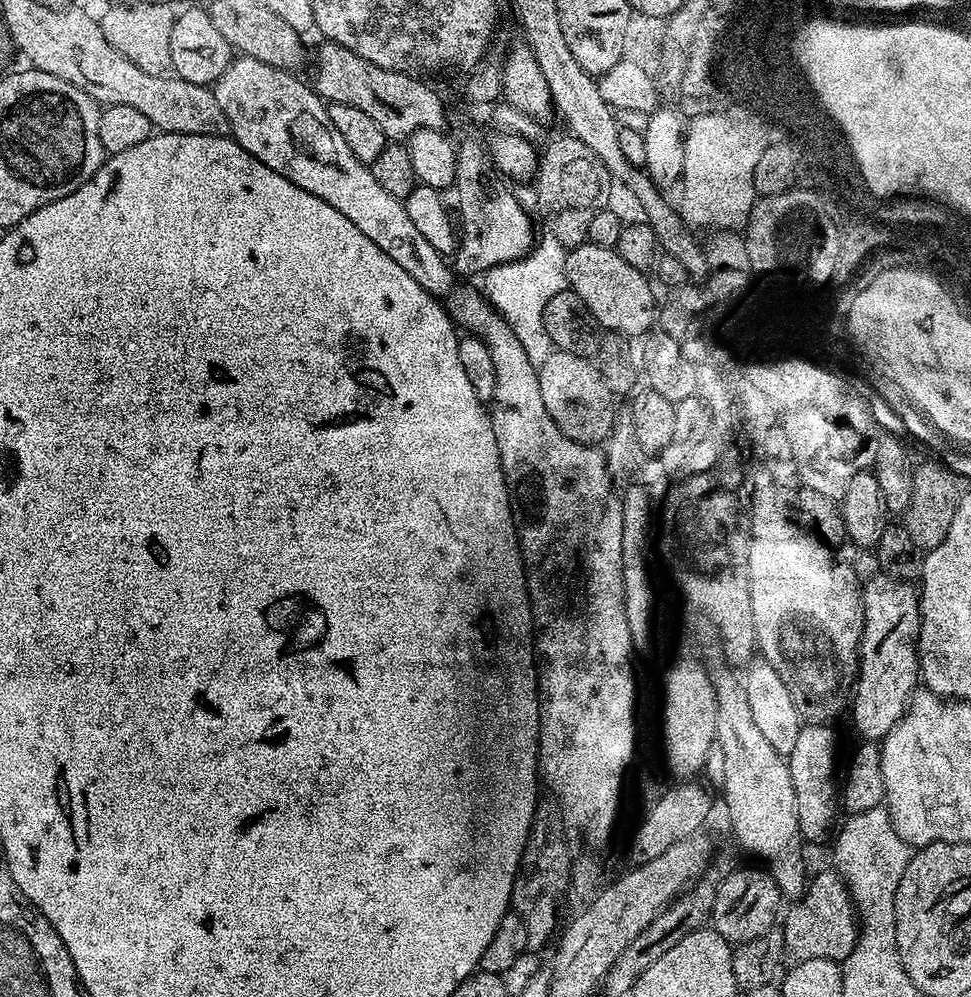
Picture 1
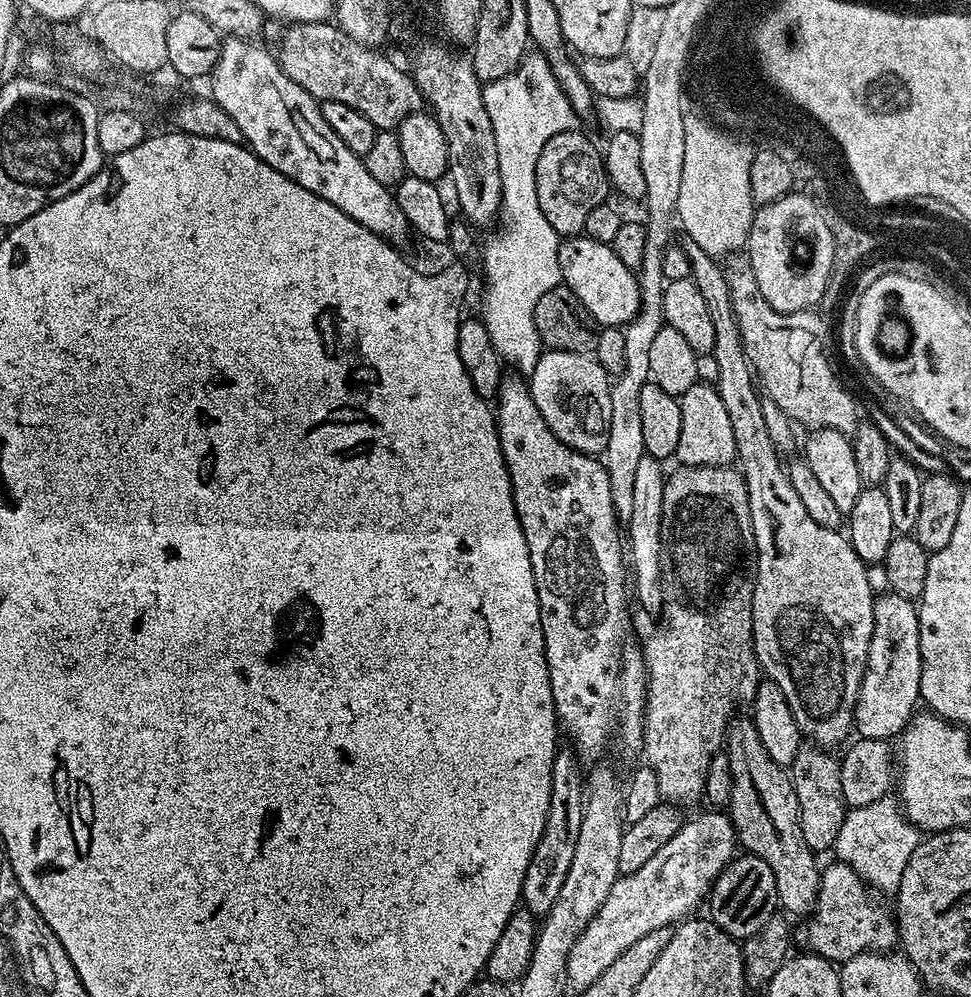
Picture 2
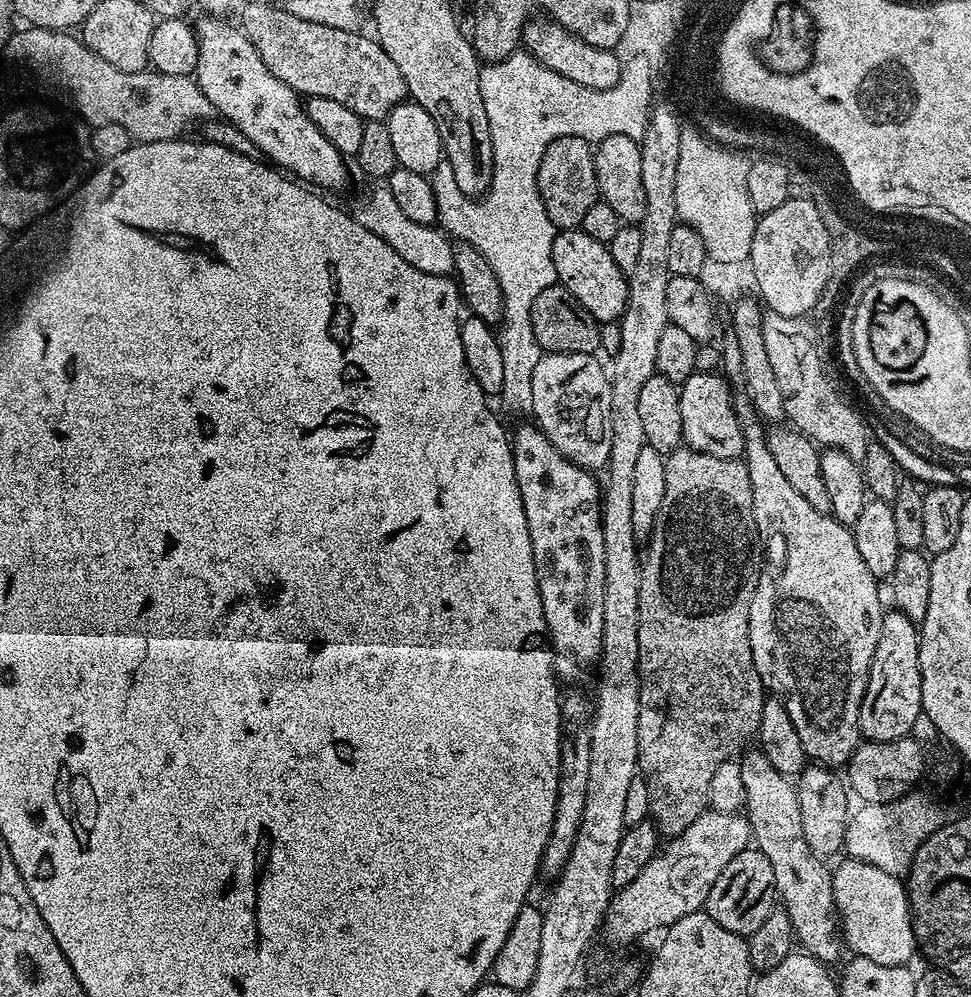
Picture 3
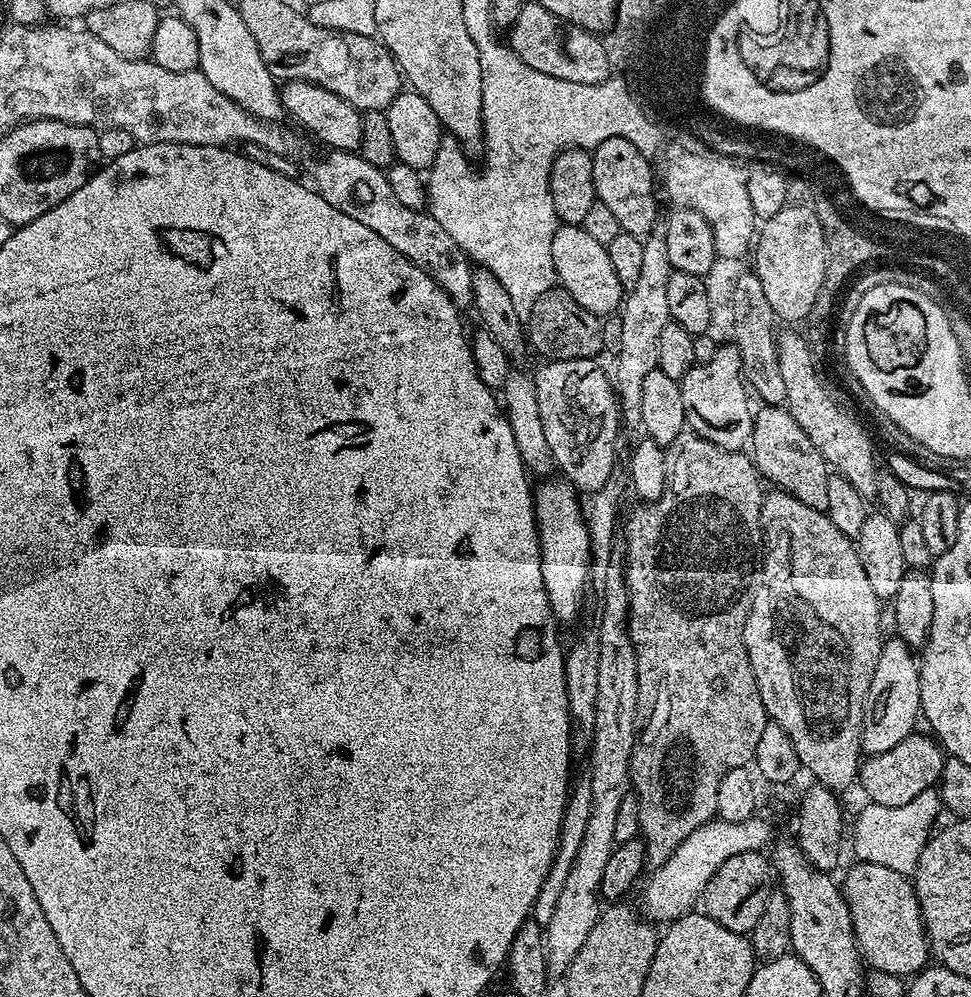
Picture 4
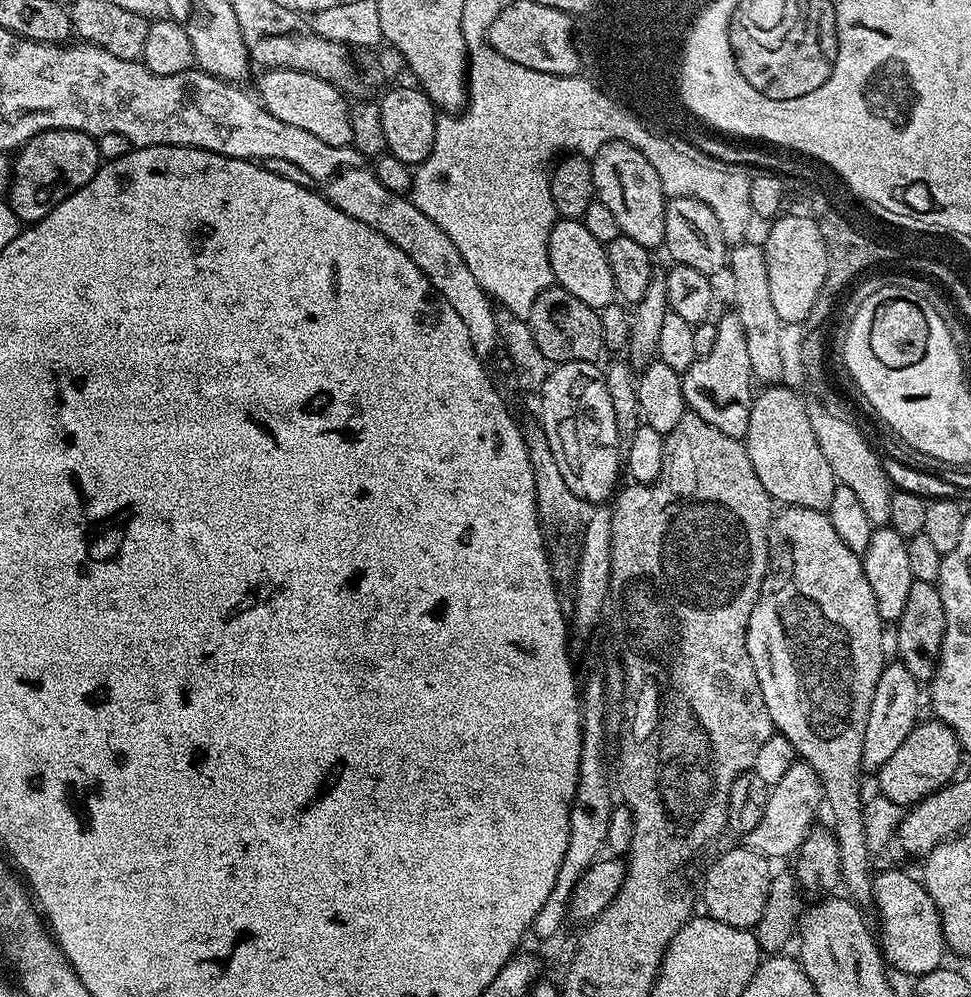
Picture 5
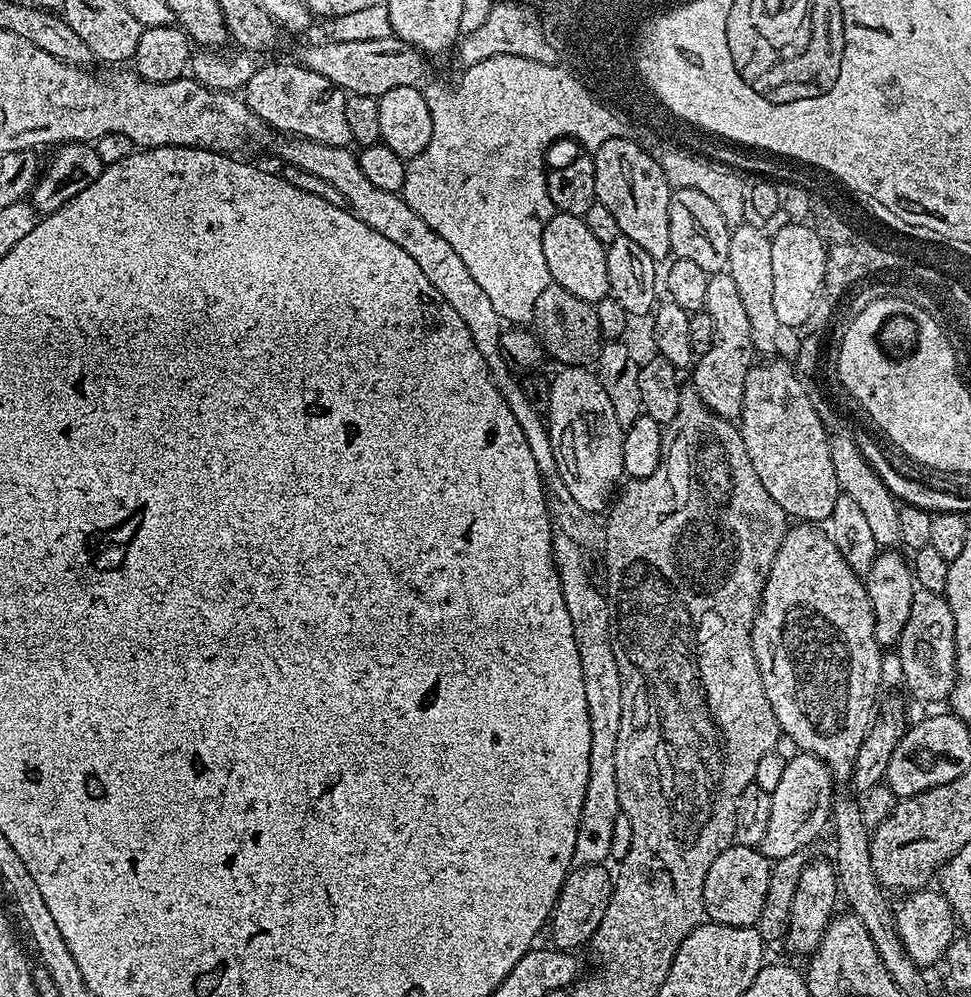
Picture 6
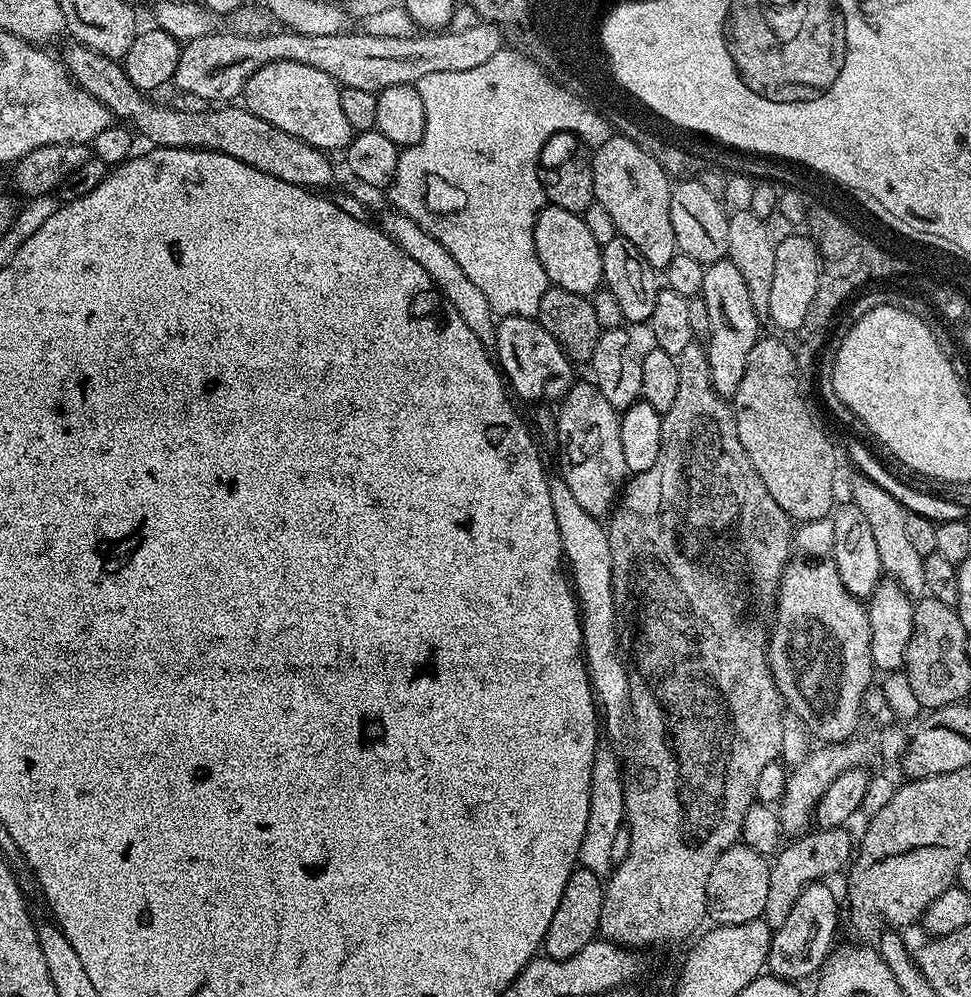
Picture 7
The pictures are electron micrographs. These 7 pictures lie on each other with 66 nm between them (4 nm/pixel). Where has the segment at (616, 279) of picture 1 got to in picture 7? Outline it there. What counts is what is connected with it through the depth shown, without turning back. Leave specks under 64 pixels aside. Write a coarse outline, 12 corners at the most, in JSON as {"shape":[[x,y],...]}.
{"shape":[[548,204],[534,250],[555,287],[591,297],[601,247],[581,213]]}

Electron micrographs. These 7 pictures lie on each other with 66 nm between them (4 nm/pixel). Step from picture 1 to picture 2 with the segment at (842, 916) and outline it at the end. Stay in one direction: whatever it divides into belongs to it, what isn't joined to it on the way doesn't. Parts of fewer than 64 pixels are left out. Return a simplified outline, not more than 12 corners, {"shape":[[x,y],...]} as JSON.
{"shape":[[823,865],[795,929],[837,966],[895,949],[893,913],[851,866]]}

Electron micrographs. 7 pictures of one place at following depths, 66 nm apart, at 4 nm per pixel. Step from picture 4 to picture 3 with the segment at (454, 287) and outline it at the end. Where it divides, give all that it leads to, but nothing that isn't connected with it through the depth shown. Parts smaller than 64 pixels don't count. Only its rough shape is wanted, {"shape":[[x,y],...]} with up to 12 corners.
{"shape":[[386,186],[350,211],[417,273],[454,272],[451,239],[411,221]]}

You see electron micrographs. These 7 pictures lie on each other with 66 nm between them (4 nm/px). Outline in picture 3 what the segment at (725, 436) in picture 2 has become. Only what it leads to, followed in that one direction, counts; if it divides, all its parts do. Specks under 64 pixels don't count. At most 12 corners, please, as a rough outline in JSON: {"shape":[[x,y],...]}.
{"shape":[[716,372],[679,385],[683,443],[737,459],[733,389]]}

